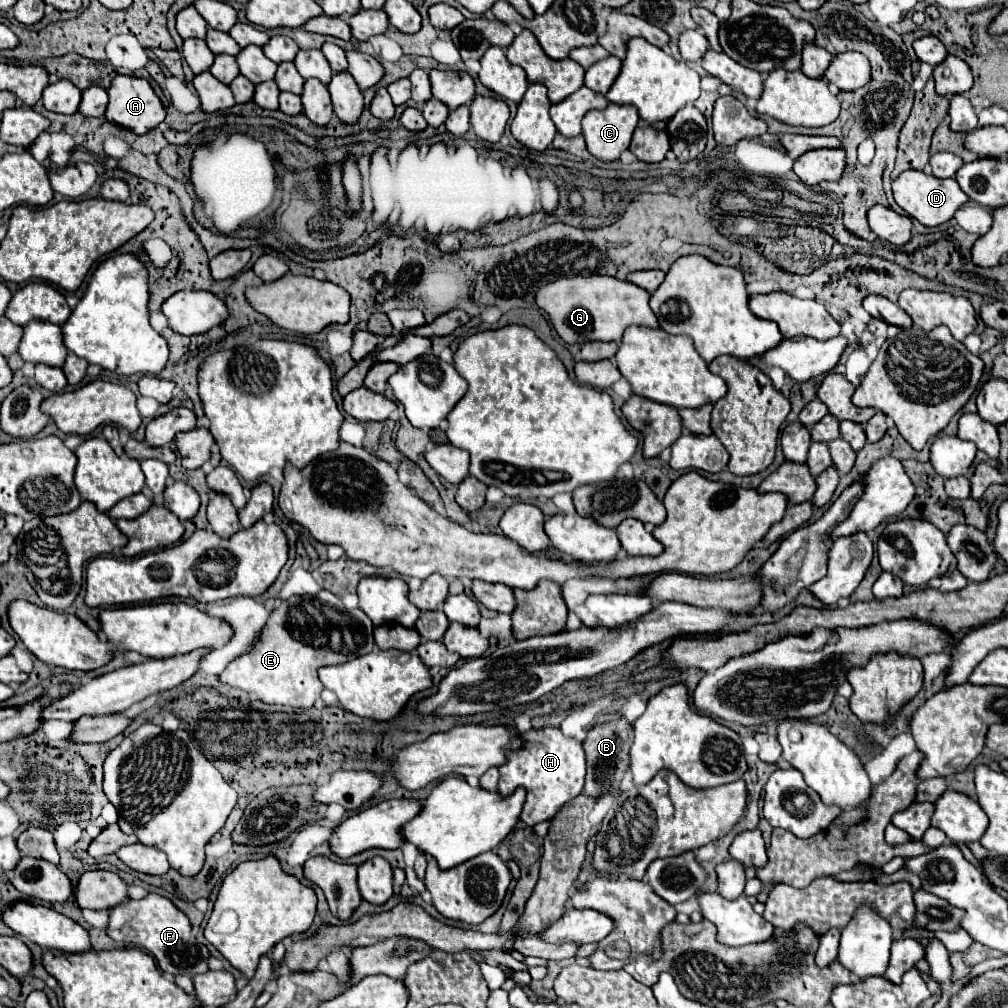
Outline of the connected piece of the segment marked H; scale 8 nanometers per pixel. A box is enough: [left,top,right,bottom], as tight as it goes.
[498,728,586,826]

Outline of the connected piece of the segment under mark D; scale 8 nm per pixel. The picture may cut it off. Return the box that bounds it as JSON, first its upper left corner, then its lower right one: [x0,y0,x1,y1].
[892,170,968,226]

